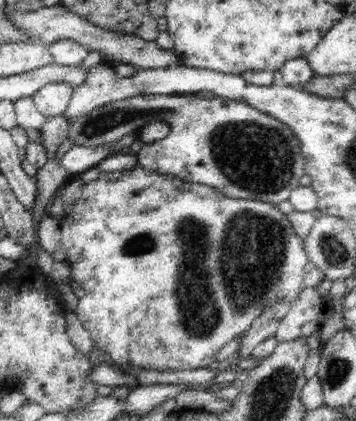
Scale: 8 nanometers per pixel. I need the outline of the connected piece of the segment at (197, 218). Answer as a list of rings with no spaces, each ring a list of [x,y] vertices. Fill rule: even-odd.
[[[139,163],[136,167],[124,169],[124,171],[101,172],[98,180],[84,186],[82,197],[61,223],[61,244],[66,250],[66,264],[70,266],[68,282],[74,295],[78,296],[76,311],[78,318],[84,328],[90,332],[95,345],[104,351],[115,365],[129,364],[132,367],[152,369],[152,371],[206,368],[219,349],[234,337],[242,336],[268,305],[274,305],[280,299],[280,295],[287,297],[291,305],[303,290],[302,281],[306,273],[304,269],[309,261],[305,253],[304,241],[298,237],[289,218],[276,204],[233,199],[206,185],[190,183],[145,170]]]

